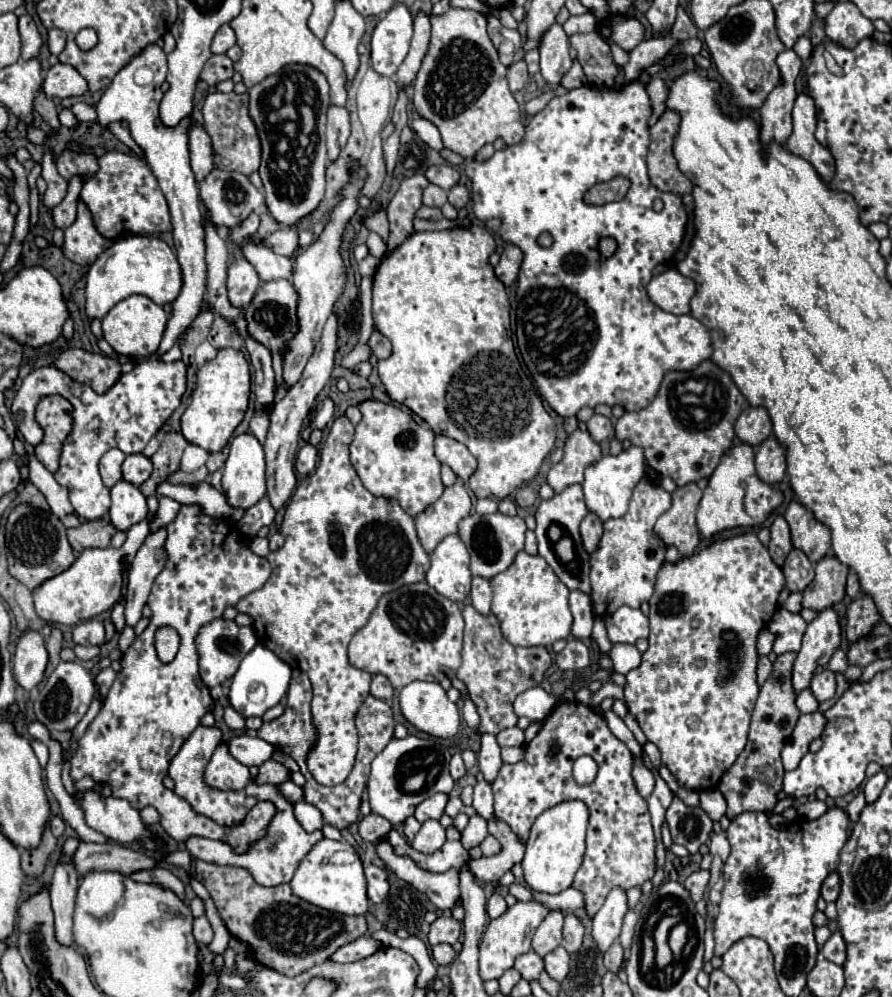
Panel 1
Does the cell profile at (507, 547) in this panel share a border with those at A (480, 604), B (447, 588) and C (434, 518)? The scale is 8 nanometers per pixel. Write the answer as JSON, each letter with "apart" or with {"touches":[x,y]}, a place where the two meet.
{"A":{"touches":[482,577]},"B":{"touches":[467,551]},"C":{"touches":[462,519]}}

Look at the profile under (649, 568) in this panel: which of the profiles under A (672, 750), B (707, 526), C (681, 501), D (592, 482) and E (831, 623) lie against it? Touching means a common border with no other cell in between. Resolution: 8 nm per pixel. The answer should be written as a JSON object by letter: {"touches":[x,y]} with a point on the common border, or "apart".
{"A":{"touches":[655,581]},"B":"apart","C":{"touches":[657,520]},"D":{"touches":[628,503]},"E":"apart"}

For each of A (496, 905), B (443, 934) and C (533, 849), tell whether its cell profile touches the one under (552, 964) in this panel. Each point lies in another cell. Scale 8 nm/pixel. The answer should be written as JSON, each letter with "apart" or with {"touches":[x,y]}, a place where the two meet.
{"A":"apart","B":"apart","C":"apart"}

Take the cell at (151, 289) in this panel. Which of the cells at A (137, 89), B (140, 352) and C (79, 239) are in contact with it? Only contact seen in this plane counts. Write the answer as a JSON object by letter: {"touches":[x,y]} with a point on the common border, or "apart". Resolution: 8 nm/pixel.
{"A":{"touches":[181,275]},"B":{"touches":[132,295]},"C":{"touches":[100,253]}}

